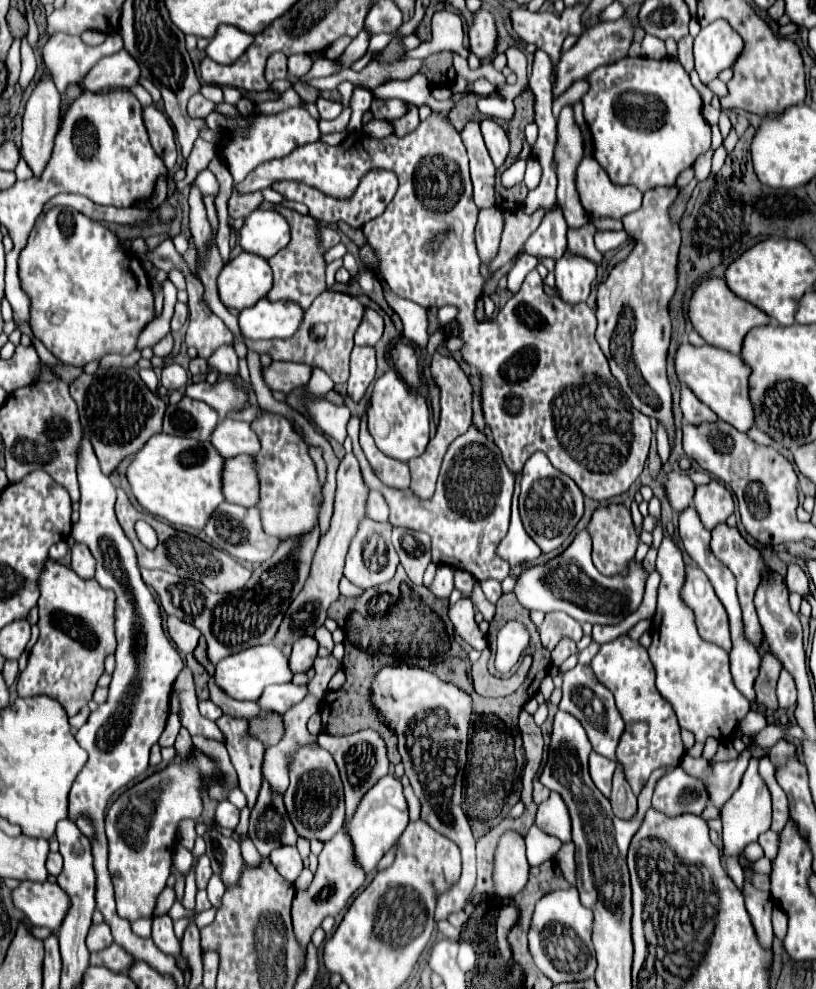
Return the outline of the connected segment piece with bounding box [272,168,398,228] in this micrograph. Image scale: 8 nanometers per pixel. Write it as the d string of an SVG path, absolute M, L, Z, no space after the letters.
M372 168L358 184L358 188L354 190L354 194L350 198L334 198L334 196L326 196L324 192L320 192L318 188L306 186L302 182L296 180L278 180L272 184L272 190L282 192L288 200L296 200L302 202L310 208L310 216L320 222L320 224L338 224L338 222L346 222L352 228L362 228L362 224L366 224L370 218L380 216L386 206L390 204L390 200L394 198L396 190L398 190L398 178L392 170L382 170L382 168Z

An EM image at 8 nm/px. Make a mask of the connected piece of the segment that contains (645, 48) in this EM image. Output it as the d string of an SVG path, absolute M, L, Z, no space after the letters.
M644 36L644 40L642 40L642 54L648 56L648 58L664 58L666 56L664 40L660 40L656 36Z

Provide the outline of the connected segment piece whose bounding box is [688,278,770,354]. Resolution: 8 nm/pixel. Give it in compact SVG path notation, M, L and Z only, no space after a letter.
M708 278L692 290L692 298L688 304L688 318L692 322L692 328L706 340L706 344L718 346L732 354L740 354L742 340L750 328L770 324L770 318L762 310L748 304L746 300L736 298L730 292L730 288L726 288L726 282L722 278Z

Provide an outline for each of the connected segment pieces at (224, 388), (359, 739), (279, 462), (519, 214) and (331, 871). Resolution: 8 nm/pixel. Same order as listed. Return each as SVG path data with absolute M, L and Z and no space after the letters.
M220 378L214 386L208 382L192 382L186 386L184 394L214 406L214 410L220 412L220 418L226 418L230 410L240 410L246 402L246 388L236 386L230 378Z
M362 730L362 732L356 732L354 736L344 736L344 738L320 734L318 744L324 750L328 750L336 760L336 766L340 770L340 778L344 784L344 794L346 794L346 816L350 816L350 812L354 812L354 808L358 806L358 800L366 794L366 790L370 790L382 776L388 774L390 762L386 758L384 740L374 730Z
M262 410L262 414L254 422L250 422L250 428L256 432L256 436L260 440L260 448L262 448L256 454L252 454L252 460L254 460L254 470L258 474L258 480L260 480L260 500L256 506L260 510L264 532L268 536L280 538L280 542L286 538L292 538L292 536L304 536L304 534L312 532L318 526L318 510L322 504L322 484L318 482L314 462L308 454L308 444L294 430L294 426L290 424L288 418L266 412L266 410Z
M514 210L514 212L504 212L504 234L502 234L502 242L500 242L500 252L498 256L492 260L490 268L482 266L482 274L484 278L490 276L490 272L502 268L504 264L508 264L512 260L512 256L522 248L522 244L528 240L530 232L534 232L540 226L540 220L544 216L546 210L536 210L534 214L524 214L522 210Z
M340 830L332 840L326 842L324 850L318 856L318 868L314 880L310 882L308 890L298 890L292 900L292 924L294 936L300 948L306 952L312 932L320 926L326 916L336 916L348 902L348 898L364 884L364 872L354 864L354 852L350 852L350 840L346 840L344 830Z

